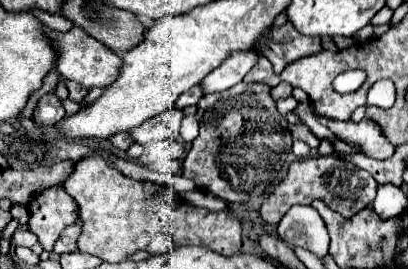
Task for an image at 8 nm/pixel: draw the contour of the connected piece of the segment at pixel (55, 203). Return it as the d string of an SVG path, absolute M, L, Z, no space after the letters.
M61 185L49 187L29 203L29 229L39 237L45 251L51 251L65 227L79 221L77 203Z

